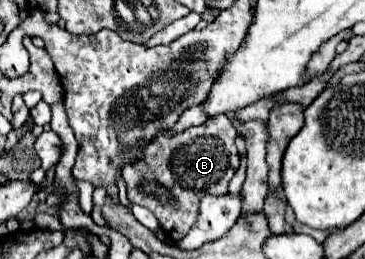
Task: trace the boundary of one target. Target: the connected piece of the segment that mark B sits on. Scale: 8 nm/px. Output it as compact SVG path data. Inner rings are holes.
M219 115L219 117L207 119L199 127L185 129L181 135L153 139L147 145L145 153L141 153L141 161L123 167L123 179L127 183L127 197L133 203L143 205L151 213L155 213L167 237L177 243L193 227L201 197L227 193L227 185L239 167L239 153L235 147L235 137L237 137L237 131L233 127L233 121L225 115ZM145 175L155 179L155 183L159 183L163 189L167 189L171 199L175 199L175 205L161 203L157 195L141 193L143 191L141 183Z

